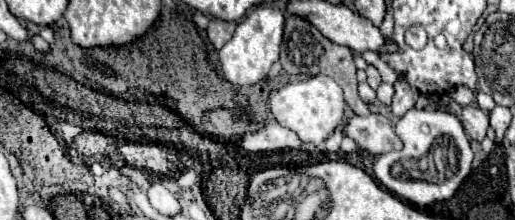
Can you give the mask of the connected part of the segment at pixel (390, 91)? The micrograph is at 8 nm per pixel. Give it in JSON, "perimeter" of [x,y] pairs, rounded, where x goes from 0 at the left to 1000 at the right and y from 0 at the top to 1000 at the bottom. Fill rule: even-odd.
{"perimeter":[[[738,377],[738,395],[730,405],[730,432],[734,432],[738,468],[757,477],[761,468],[761,432],[765,432],[765,395],[753,386],[753,377]]]}

